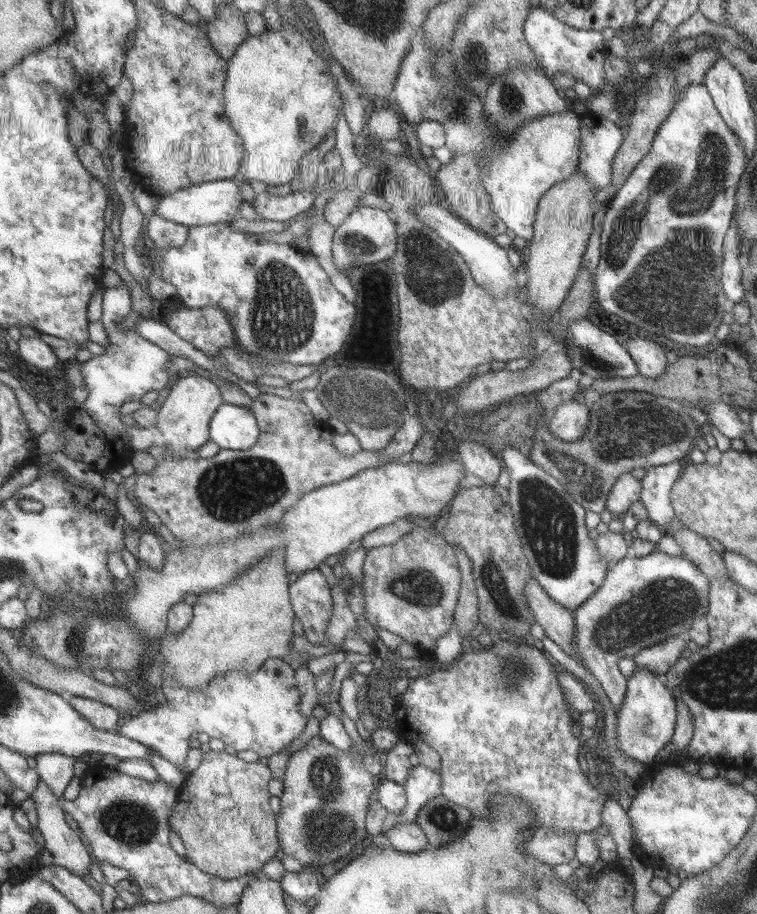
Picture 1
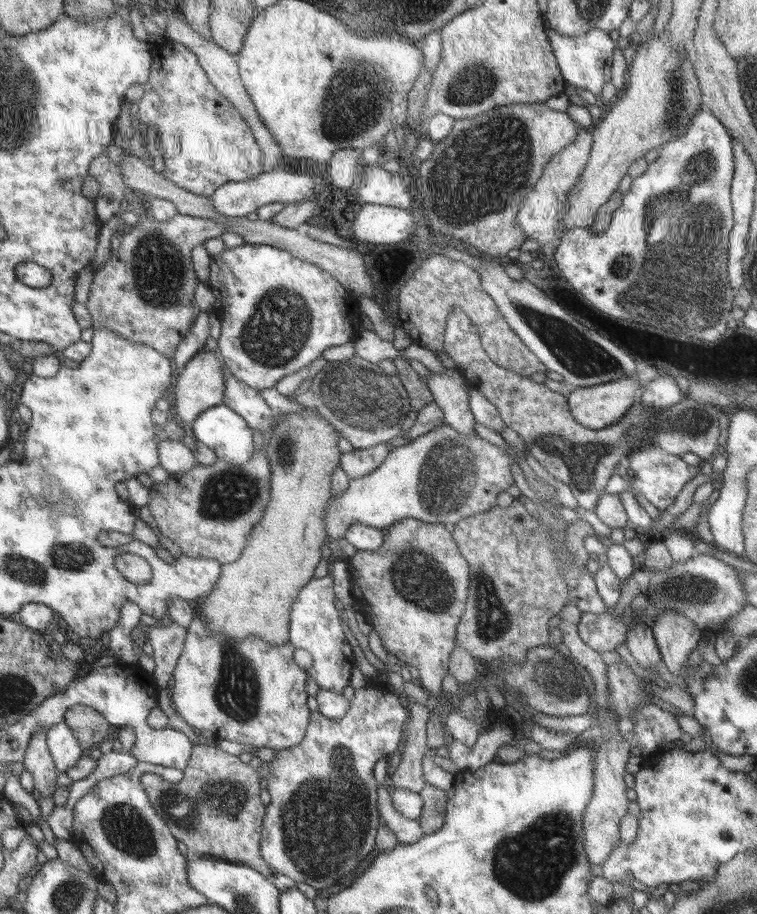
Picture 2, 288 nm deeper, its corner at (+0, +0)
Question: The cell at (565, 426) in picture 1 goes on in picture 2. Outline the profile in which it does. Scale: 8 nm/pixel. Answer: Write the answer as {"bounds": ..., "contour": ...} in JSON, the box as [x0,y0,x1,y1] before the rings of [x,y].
{"bounds":[567,376,639,430],"contour":[[[623,376],[623,378],[611,380],[607,384],[597,384],[597,386],[589,386],[589,388],[573,388],[573,392],[567,394],[567,406],[569,406],[569,412],[573,414],[571,418],[581,428],[603,430],[603,428],[609,428],[611,424],[619,422],[627,414],[627,410],[639,398],[637,390],[639,390],[637,378],[635,376],[631,376],[631,378]]]}

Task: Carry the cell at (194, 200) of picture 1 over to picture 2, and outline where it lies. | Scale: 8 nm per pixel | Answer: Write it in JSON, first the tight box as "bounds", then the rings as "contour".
{"bounds":[209,170,319,218],"contour":[[[273,170],[273,172],[263,172],[261,176],[247,180],[247,182],[227,182],[221,188],[215,190],[213,196],[209,196],[213,208],[223,214],[223,216],[231,216],[231,218],[245,218],[249,212],[255,212],[257,208],[263,208],[267,204],[295,204],[301,200],[307,200],[315,194],[315,186],[319,184],[319,178],[313,178],[313,174],[305,172],[287,172],[287,170]]]}

